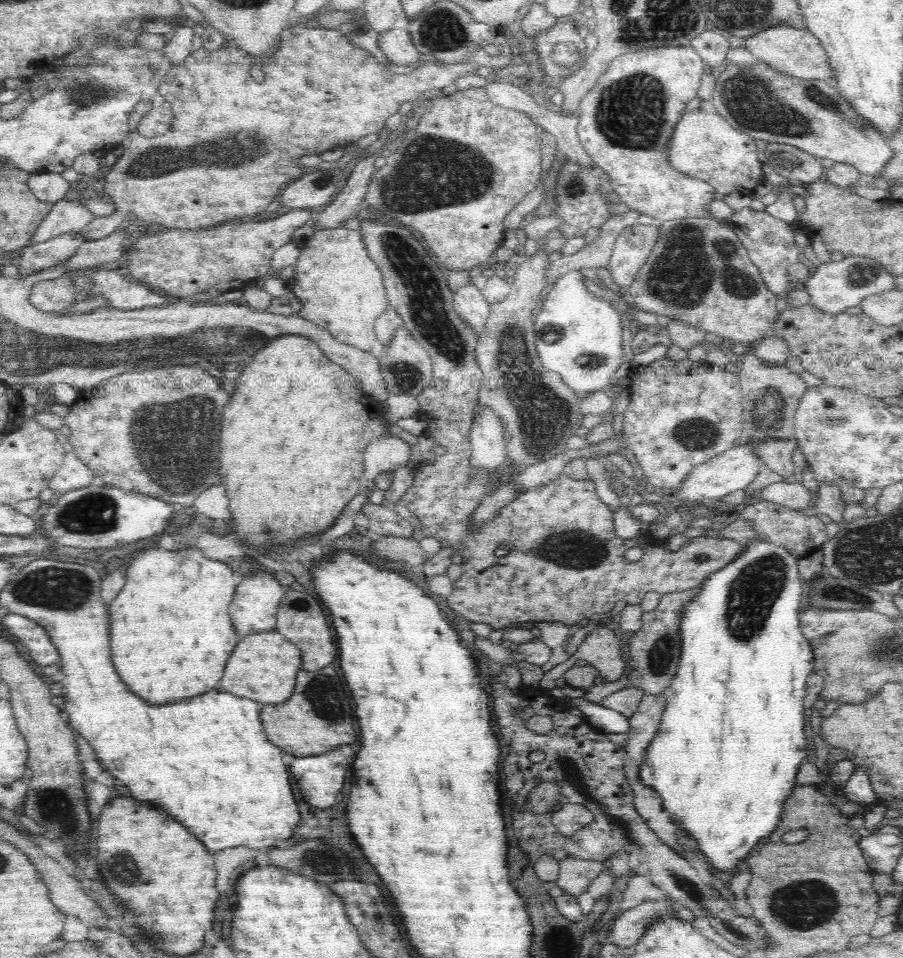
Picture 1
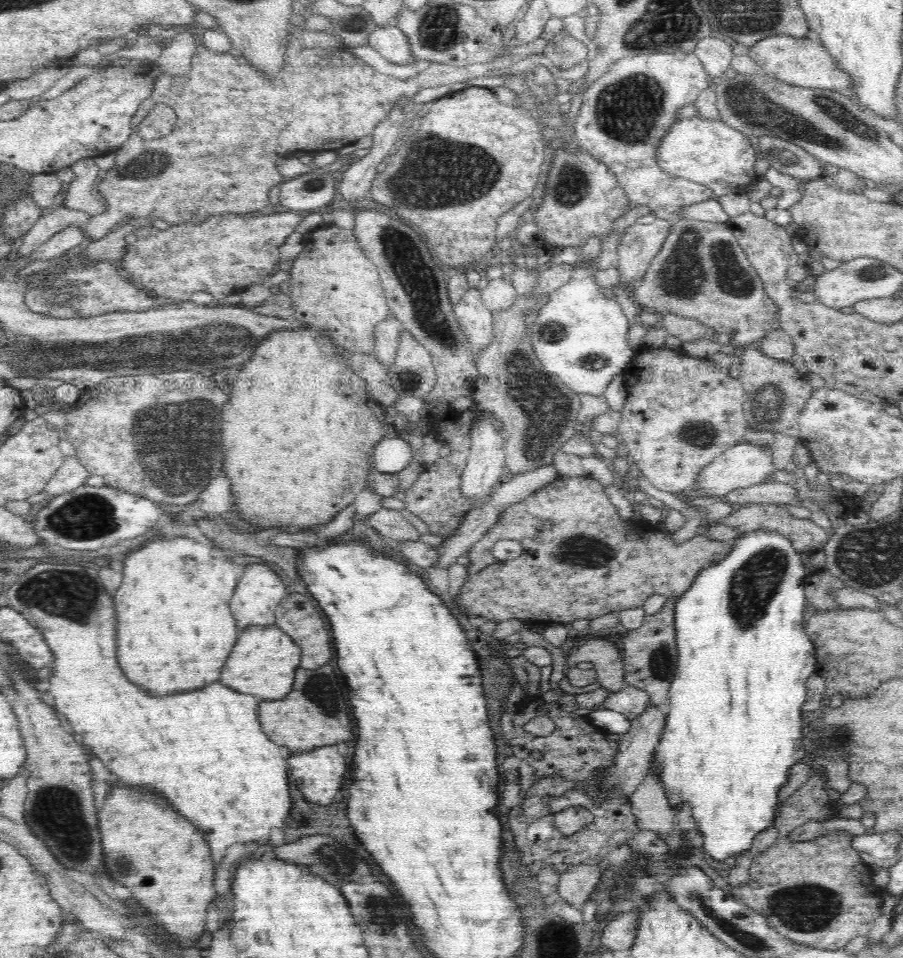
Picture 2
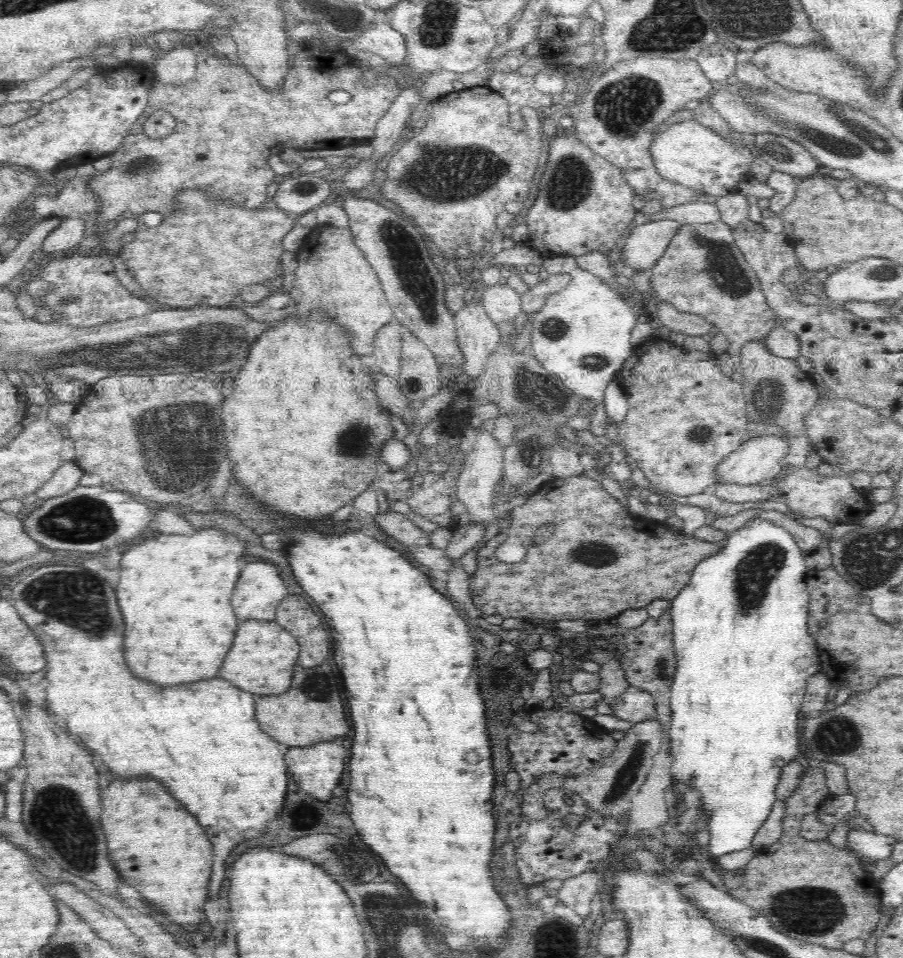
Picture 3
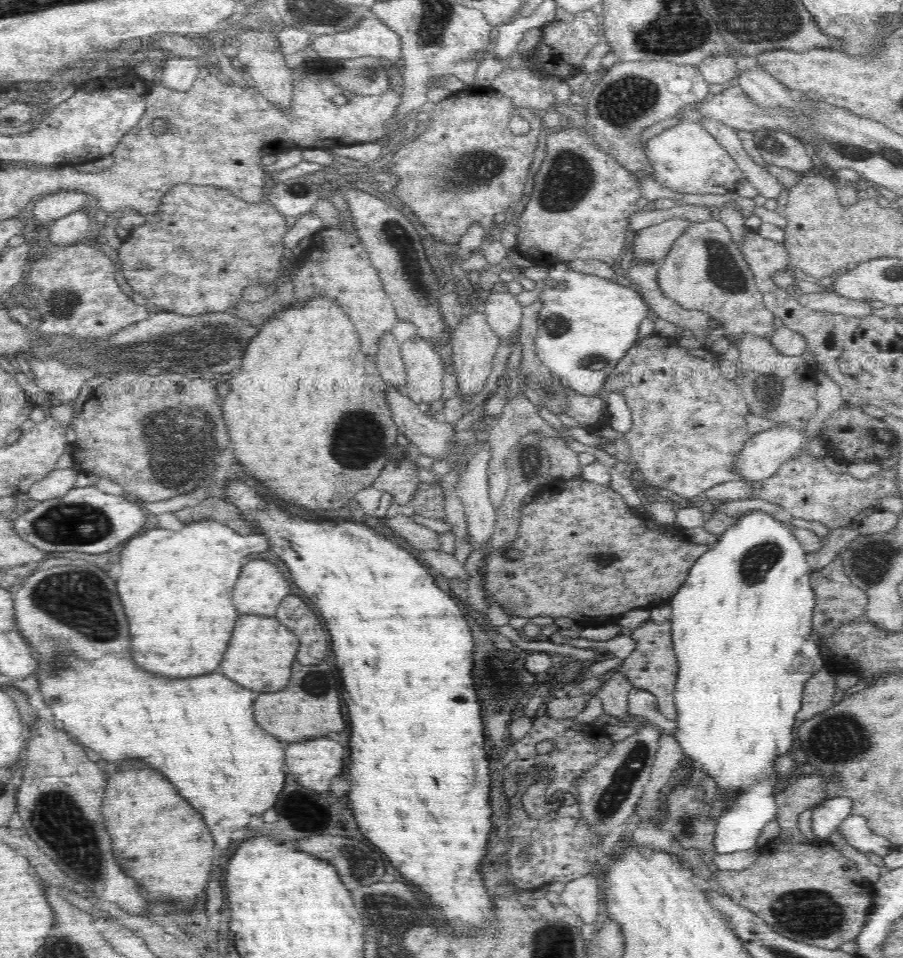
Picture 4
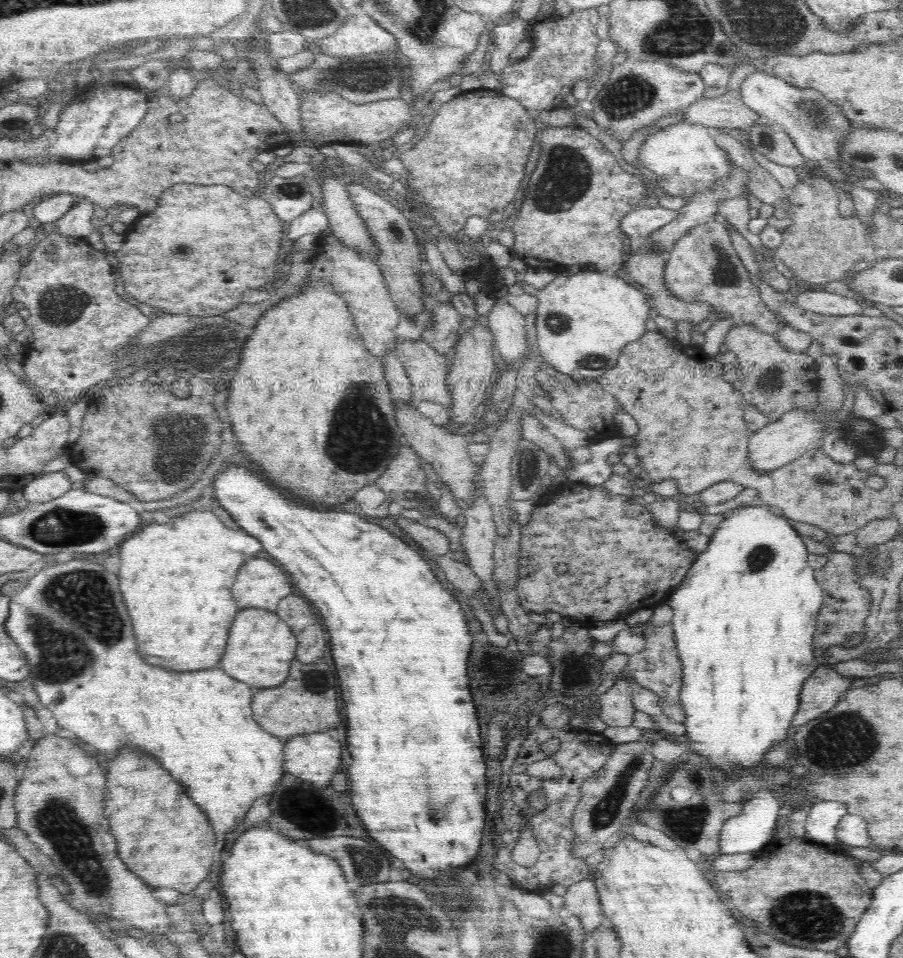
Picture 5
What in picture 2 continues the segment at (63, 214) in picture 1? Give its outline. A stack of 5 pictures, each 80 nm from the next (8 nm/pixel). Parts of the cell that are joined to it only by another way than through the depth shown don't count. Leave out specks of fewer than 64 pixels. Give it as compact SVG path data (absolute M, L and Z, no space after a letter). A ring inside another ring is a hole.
M55 205L51 210L46 211L21 238L22 244L18 248L18 258L29 260L35 248L44 244L57 232L63 231L70 225L83 229L90 218L91 215L82 210L72 210L65 206Z

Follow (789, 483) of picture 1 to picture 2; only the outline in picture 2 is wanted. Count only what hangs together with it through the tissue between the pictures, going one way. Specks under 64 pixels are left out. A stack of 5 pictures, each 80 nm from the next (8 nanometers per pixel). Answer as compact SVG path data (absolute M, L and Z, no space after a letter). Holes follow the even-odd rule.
M763 482L750 486L732 490L721 497L722 500L733 505L743 506L747 504L774 504L774 505L797 505L800 502L797 499L798 493L791 484L782 484L782 482Z

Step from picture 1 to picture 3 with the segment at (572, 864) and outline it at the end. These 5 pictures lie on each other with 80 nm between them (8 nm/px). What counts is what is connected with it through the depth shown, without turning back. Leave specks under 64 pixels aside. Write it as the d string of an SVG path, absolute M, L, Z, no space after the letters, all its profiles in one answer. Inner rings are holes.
M588 870L578 876L566 878L563 885L557 890L556 897L571 907L583 919L590 916L590 902L600 892L602 875Z

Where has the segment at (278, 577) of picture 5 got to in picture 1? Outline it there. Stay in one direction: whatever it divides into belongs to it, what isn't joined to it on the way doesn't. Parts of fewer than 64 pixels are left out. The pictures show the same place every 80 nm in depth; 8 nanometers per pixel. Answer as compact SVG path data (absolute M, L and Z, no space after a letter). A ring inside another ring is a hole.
M256 572L256 574L246 576L244 580L241 580L237 588L229 608L230 616L232 616L231 621L238 636L241 638L250 633L276 630L278 606L287 592L287 589L279 583L278 579L270 573Z

